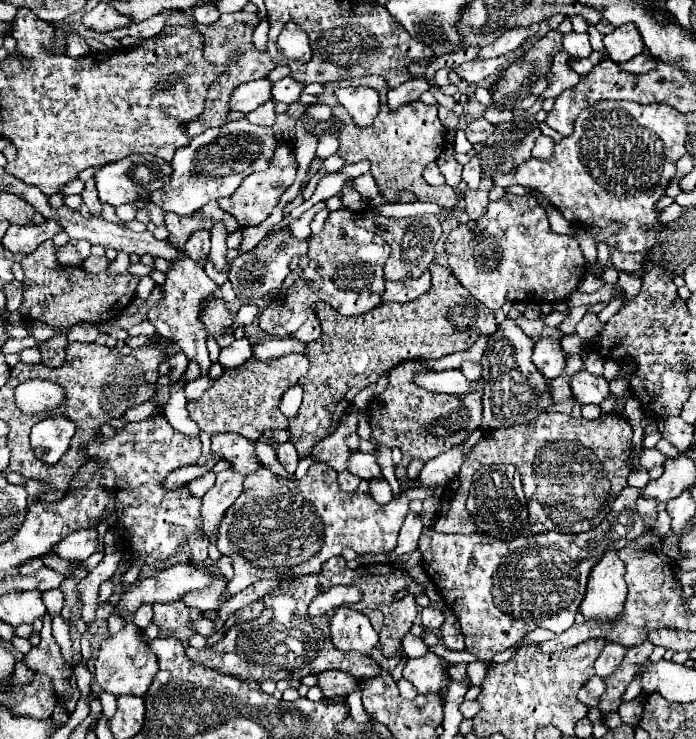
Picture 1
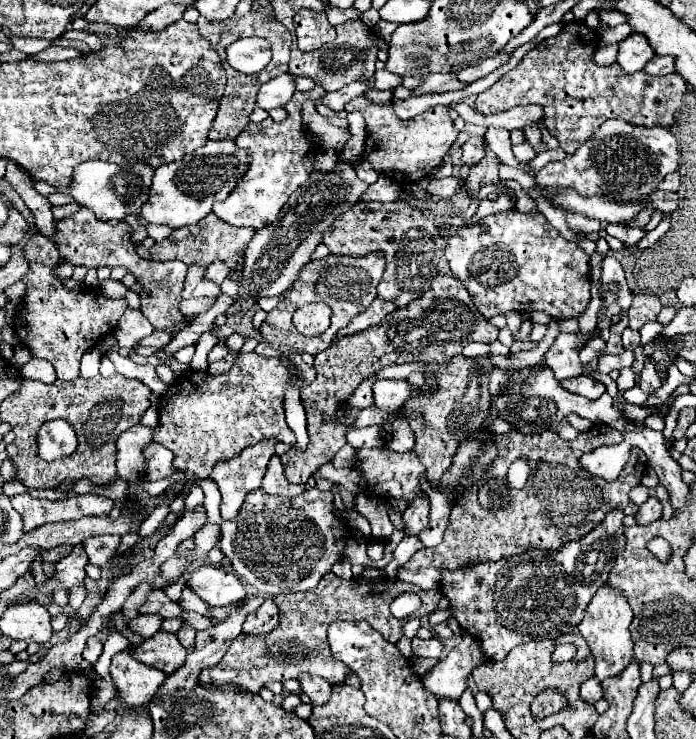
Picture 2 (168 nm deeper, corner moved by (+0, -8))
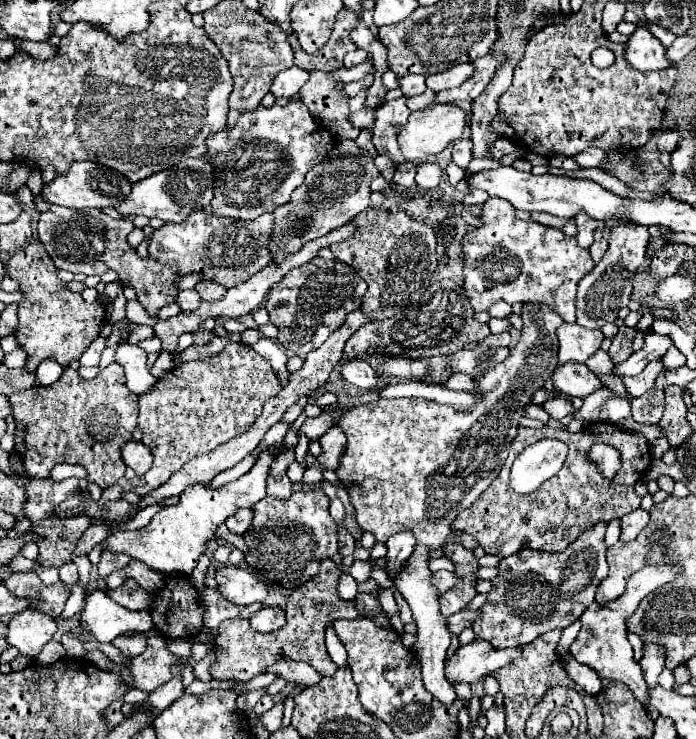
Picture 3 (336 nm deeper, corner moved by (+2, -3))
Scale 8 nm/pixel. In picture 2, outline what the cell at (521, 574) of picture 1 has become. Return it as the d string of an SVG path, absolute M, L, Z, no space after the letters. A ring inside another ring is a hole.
M615 510L581 540L563 544L555 552L527 550L497 562L473 562L455 570L441 570L439 590L449 598L459 626L481 644L487 660L505 660L511 648L531 640L551 640L571 632L583 618L589 600L607 580L615 556L625 544L623 512Z

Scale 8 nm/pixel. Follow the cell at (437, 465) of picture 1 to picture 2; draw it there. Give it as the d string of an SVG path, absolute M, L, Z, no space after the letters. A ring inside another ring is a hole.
M415 496L407 510L403 512L403 522L407 528L407 534L417 536L427 524L429 524L429 510L431 510L431 500L429 496Z

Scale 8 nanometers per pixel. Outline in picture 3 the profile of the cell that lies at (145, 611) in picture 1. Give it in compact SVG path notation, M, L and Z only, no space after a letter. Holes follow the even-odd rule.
M95 589L85 599L81 627L89 631L97 641L109 643L131 629L139 633L153 629L153 619L149 611L129 611L111 601L103 591Z

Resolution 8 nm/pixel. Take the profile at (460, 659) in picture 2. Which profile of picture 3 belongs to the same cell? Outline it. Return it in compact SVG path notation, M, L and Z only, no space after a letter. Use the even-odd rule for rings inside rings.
M473 641L465 647L459 647L457 653L447 661L445 675L451 683L475 683L489 677L499 667L509 665L521 655L521 649L501 649L497 651L491 643Z

